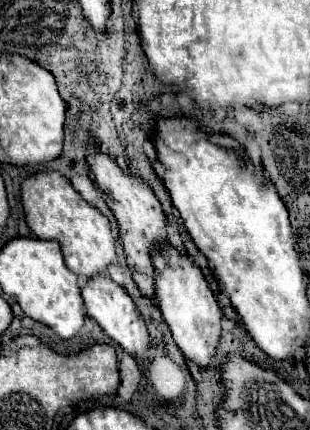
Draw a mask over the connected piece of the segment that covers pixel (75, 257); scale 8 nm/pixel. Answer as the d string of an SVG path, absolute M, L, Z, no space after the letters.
M56 171L36 173L22 181L22 203L26 223L34 237L46 241L58 241L64 253L66 267L82 281L102 275L116 261L116 241L112 237L110 221L98 209L88 205L80 193Z

